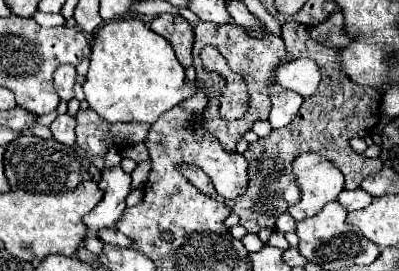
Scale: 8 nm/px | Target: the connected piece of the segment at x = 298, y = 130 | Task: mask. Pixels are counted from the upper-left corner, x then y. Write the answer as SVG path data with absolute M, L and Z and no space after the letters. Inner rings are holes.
M285 23L283 29L281 29L281 37L285 41L285 47L287 47L287 53L291 55L291 59L299 59L299 57L307 57L307 59L313 59L317 65L319 65L319 71L321 71L321 83L319 83L319 89L313 97L309 99L303 99L303 105L299 109L299 113L295 115L295 119L283 127L283 129L273 129L271 135L255 141L255 143L249 143L247 151L243 153L245 161L247 161L247 173L249 173L249 179L247 179L247 189L241 197L233 199L233 201L225 201L233 213L237 213L241 217L239 225L243 225L249 233L259 233L261 229L265 227L275 227L275 217L281 215L289 209L290 206L296 204L300 200L301 192L295 182L293 173L293 161L297 155L301 153L319 153L323 155L325 159L329 159L335 167L339 167L339 171L345 175L345 189L357 189L361 185L361 181L369 175L375 175L383 163L379 159L367 159L365 155L357 155L351 147L349 147L349 141L353 137L365 137L373 131L373 127L379 123L379 103L381 103L381 91L375 91L373 87L359 87L357 83L351 83L339 69L339 49L329 49L329 47L323 47L319 43L313 43L313 39L309 37L309 29L307 27L299 27L297 23ZM273 189L279 193L277 200L273 203L273 213L257 213L253 211L255 207L255 201L263 199L263 197L271 197L273 199Z

